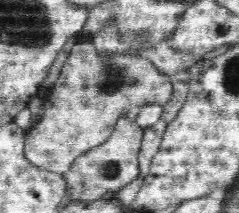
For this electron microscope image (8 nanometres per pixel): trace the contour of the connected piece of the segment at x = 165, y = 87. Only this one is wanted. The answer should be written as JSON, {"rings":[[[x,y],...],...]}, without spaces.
{"rings":[[[79,36],[61,68],[58,79],[41,97],[43,98],[43,116],[26,135],[25,157],[39,168],[63,174],[69,170],[78,156],[103,144],[113,134],[117,121],[126,115],[131,107],[142,107],[151,103],[163,106],[171,98],[172,92],[173,87],[169,77],[159,72],[149,59],[125,55],[122,52],[103,57],[97,53],[91,40],[82,39],[82,36]]]}

